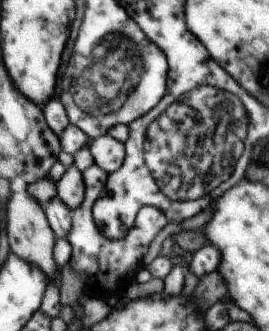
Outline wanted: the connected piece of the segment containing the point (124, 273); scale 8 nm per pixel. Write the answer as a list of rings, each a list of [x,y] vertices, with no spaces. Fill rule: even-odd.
[[[93,164],[82,172],[85,180],[85,200],[81,207],[72,211],[72,227],[69,231],[67,240],[72,246],[72,257],[69,264],[79,273],[86,272],[89,278],[85,284],[82,294],[87,296],[100,296],[109,302],[115,300],[115,294],[103,293],[102,290],[117,289],[124,281],[134,276],[137,272],[137,265],[140,265],[143,256],[147,254],[147,248],[151,244],[151,240],[157,236],[159,230],[163,230],[163,226],[167,224],[166,213],[162,213],[157,207],[143,207],[138,212],[135,228],[127,234],[124,240],[111,240],[102,235],[102,231],[98,228],[97,222],[93,217],[94,204],[105,193],[107,183],[109,183],[109,173],[100,166]]]

